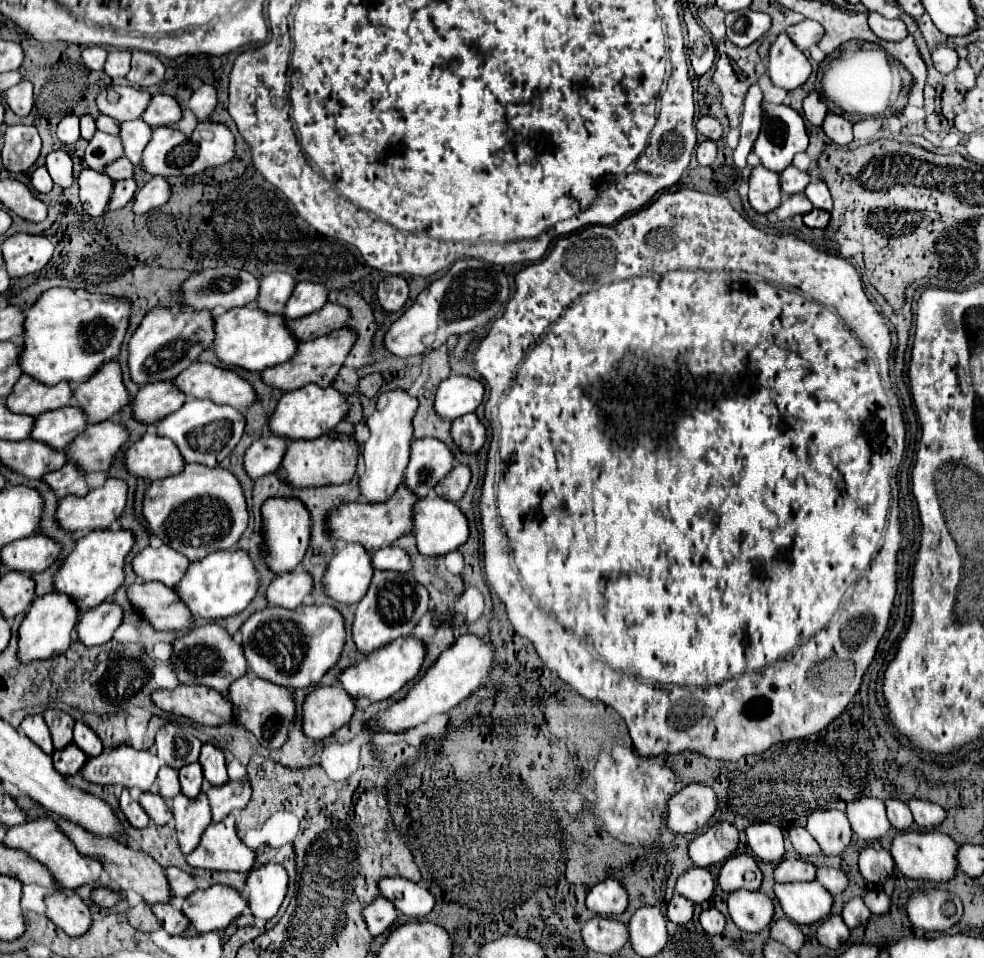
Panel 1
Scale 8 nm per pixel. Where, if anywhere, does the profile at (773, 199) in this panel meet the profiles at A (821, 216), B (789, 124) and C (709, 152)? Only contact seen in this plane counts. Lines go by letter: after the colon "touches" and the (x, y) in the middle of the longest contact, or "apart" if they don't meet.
A: apart
B: touches (769, 168)
C: apart

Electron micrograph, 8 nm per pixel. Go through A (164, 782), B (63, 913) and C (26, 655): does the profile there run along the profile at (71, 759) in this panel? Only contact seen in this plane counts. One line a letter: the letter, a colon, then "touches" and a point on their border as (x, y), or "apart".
A: apart
B: apart
C: apart

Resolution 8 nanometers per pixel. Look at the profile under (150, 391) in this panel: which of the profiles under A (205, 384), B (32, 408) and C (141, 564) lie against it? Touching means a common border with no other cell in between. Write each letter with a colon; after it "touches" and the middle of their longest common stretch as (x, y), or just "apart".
A: touches (177, 389)
B: apart
C: apart

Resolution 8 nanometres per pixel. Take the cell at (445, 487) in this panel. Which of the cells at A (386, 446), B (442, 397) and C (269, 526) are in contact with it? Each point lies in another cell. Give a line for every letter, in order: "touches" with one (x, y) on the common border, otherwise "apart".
A: apart
B: apart
C: apart

